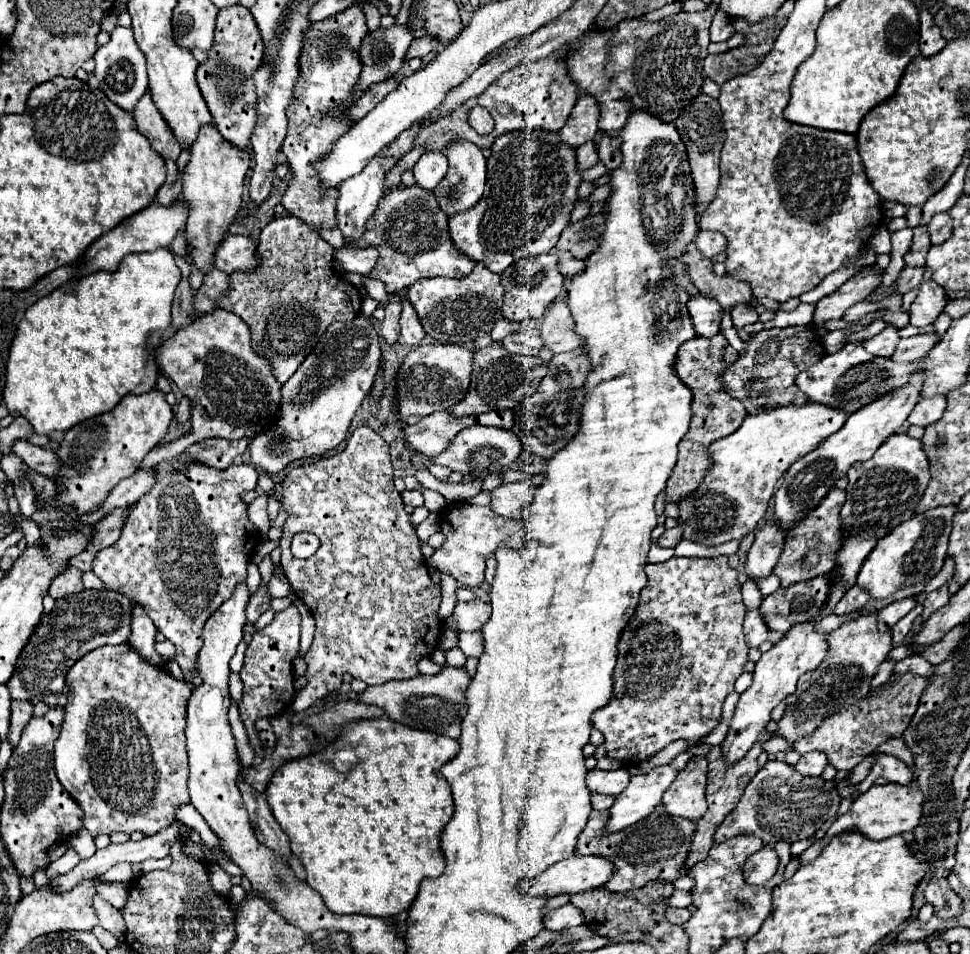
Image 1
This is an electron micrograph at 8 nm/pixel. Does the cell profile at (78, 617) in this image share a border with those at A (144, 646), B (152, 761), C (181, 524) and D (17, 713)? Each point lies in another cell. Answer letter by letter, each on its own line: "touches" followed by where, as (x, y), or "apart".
A: touches (130, 627)
B: touches (89, 652)
C: touches (115, 591)
D: touches (20, 699)

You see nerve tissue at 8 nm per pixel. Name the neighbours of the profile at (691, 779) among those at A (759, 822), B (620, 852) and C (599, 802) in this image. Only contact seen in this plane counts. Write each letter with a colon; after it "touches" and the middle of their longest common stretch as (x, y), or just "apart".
A: apart
B: touches (680, 816)
C: apart

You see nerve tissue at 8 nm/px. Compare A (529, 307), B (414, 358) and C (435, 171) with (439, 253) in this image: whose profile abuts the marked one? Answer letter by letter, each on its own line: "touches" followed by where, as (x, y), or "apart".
A: apart
B: apart
C: touches (422, 187)

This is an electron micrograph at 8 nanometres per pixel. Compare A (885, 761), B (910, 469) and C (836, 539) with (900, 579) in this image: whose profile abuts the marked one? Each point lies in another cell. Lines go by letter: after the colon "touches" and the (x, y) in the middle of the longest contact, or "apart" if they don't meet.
A: apart
B: touches (878, 541)
C: apart

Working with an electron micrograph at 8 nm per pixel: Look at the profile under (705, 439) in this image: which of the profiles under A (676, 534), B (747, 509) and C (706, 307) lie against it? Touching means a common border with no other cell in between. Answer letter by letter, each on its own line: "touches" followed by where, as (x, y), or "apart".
A: apart
B: touches (713, 458)
C: touches (707, 337)

